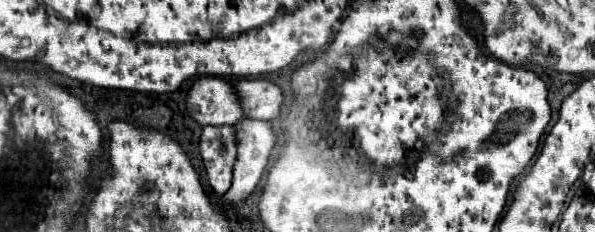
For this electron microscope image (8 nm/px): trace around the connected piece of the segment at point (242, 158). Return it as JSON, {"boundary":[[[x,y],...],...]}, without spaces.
{"boundary":[[[244,120],[236,124],[238,128],[238,162],[234,166],[232,188],[224,194],[226,202],[238,202],[248,198],[260,182],[264,168],[268,164],[270,152],[276,146],[276,134],[270,122]]]}

